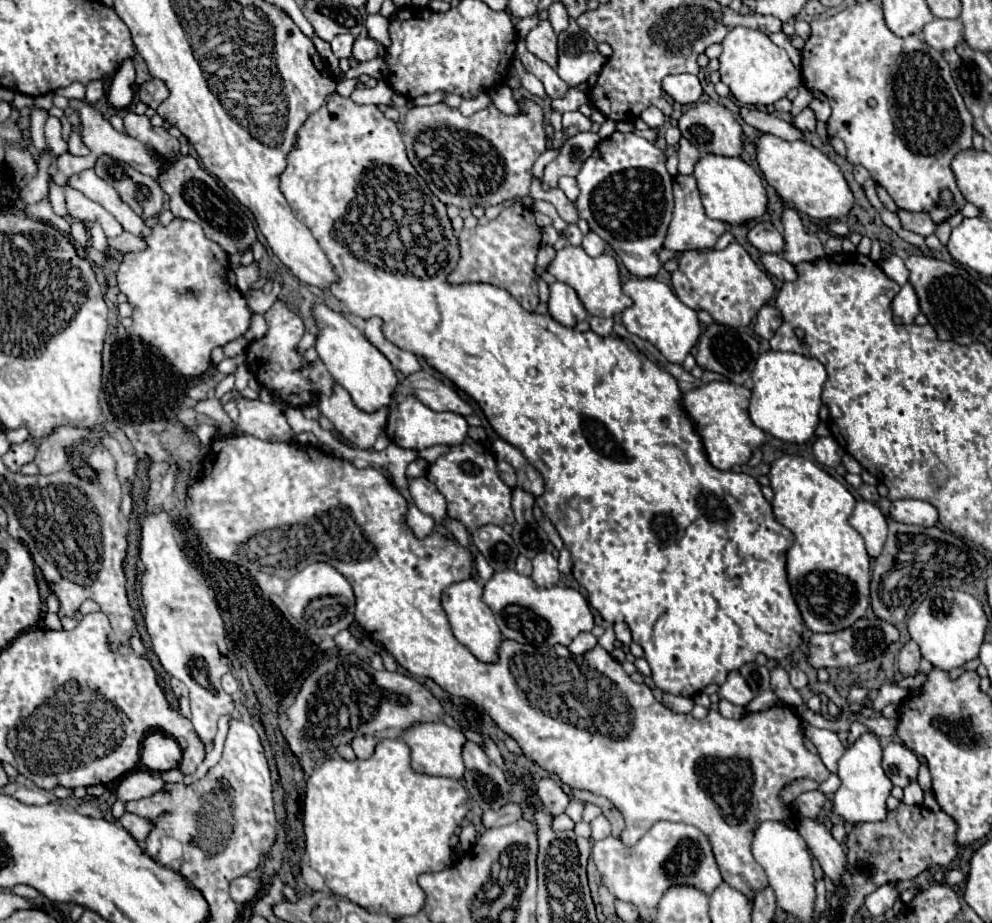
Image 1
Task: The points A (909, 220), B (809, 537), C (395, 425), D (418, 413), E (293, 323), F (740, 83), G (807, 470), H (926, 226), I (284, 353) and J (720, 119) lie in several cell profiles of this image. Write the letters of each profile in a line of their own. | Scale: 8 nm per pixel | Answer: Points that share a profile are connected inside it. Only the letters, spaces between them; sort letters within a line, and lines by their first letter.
A H
B G
C D
E I
F
J

